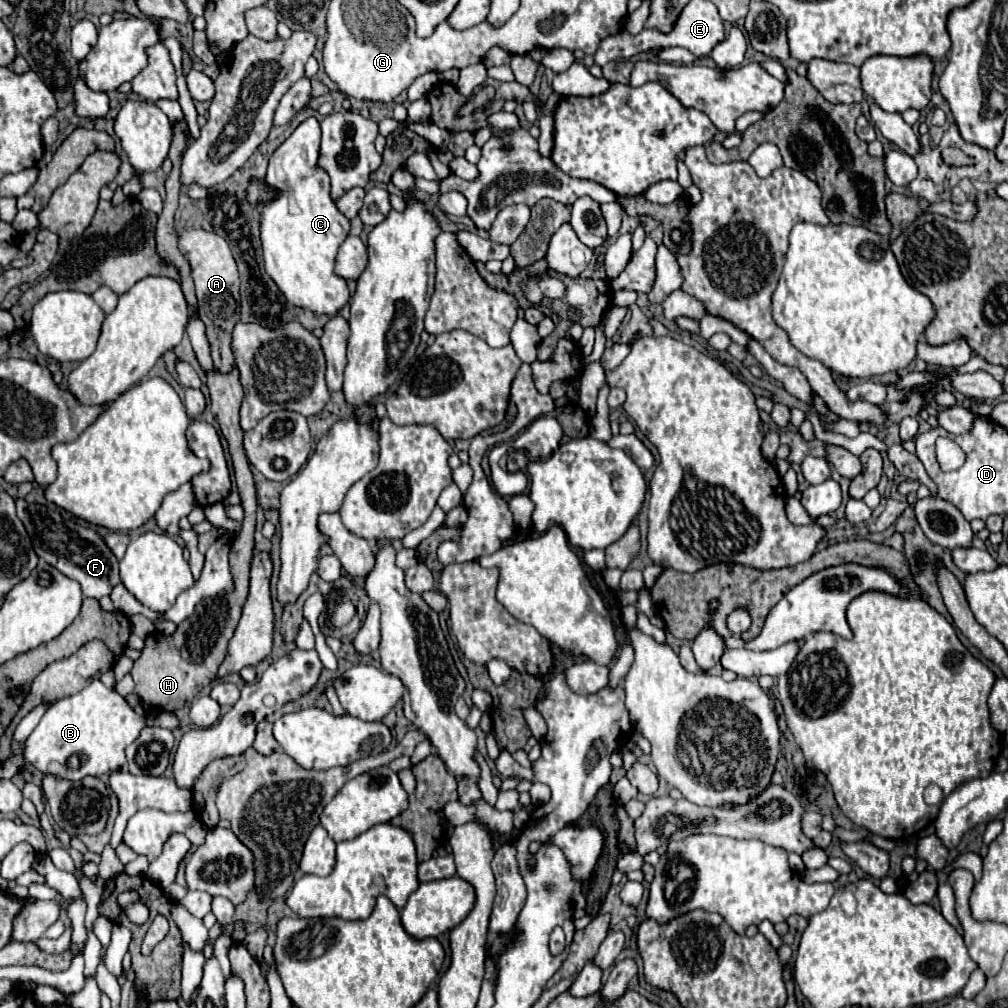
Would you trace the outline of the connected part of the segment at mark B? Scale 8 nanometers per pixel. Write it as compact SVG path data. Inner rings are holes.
M94 680L82 692L62 698L46 710L40 724L26 740L24 760L36 766L40 772L56 774L58 778L82 780L84 776L102 776L122 768L126 762L126 746L140 736L144 726L146 720L130 708L126 698L120 696L116 688L108 688L100 680ZM72 754L80 758L78 770L68 768L68 758Z

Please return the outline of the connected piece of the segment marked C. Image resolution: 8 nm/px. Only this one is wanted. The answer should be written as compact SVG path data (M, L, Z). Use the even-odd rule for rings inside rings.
M308 118L270 156L270 166L264 180L278 190L278 198L262 206L260 238L266 272L282 290L286 300L292 306L334 316L350 300L346 280L334 272L336 252L350 232L350 220L340 214L332 202L326 172L314 168L318 148L320 124L316 118Z

